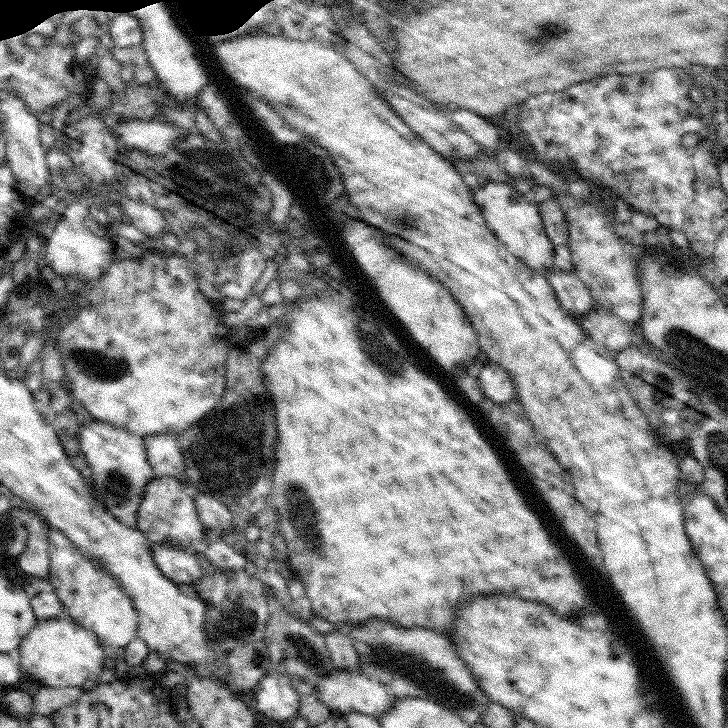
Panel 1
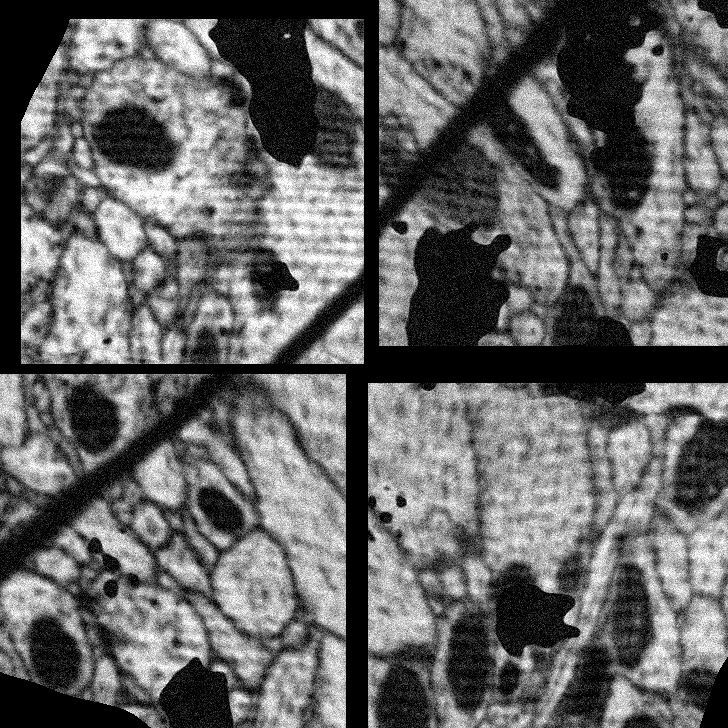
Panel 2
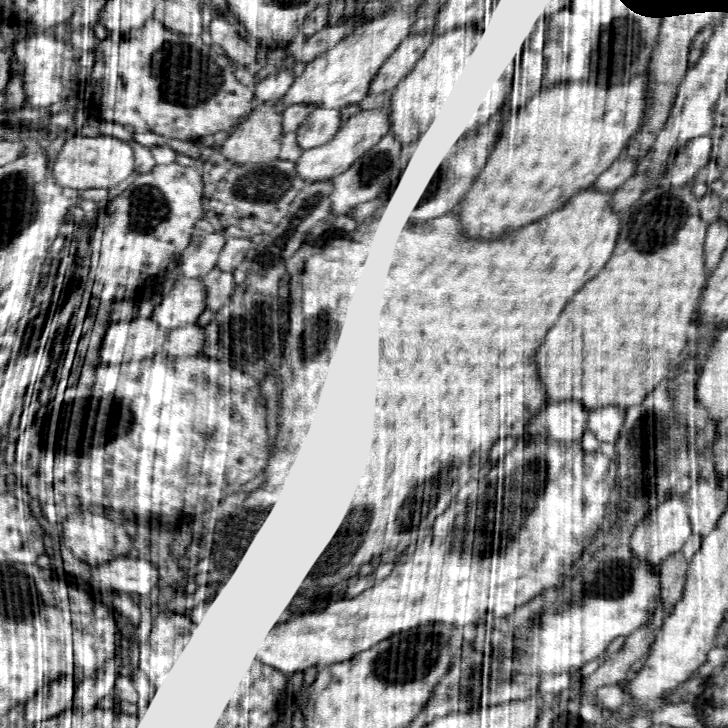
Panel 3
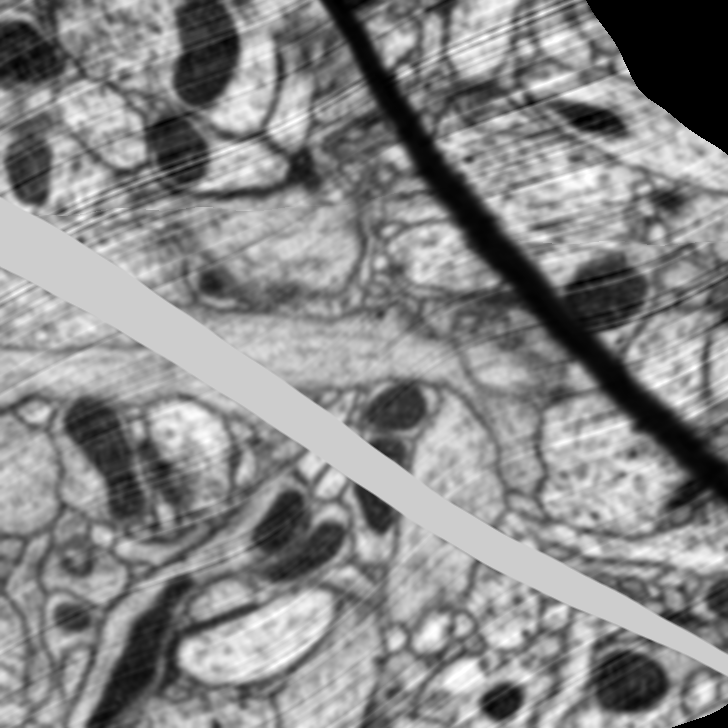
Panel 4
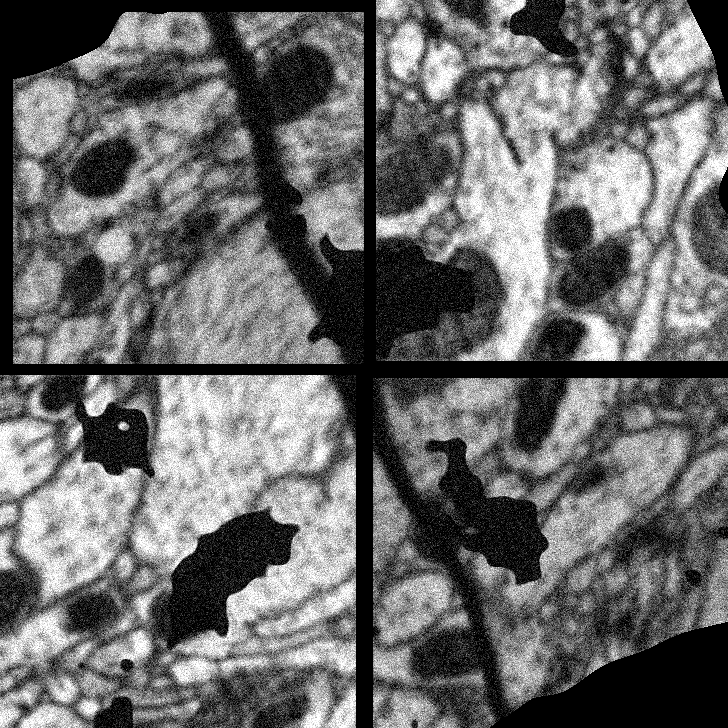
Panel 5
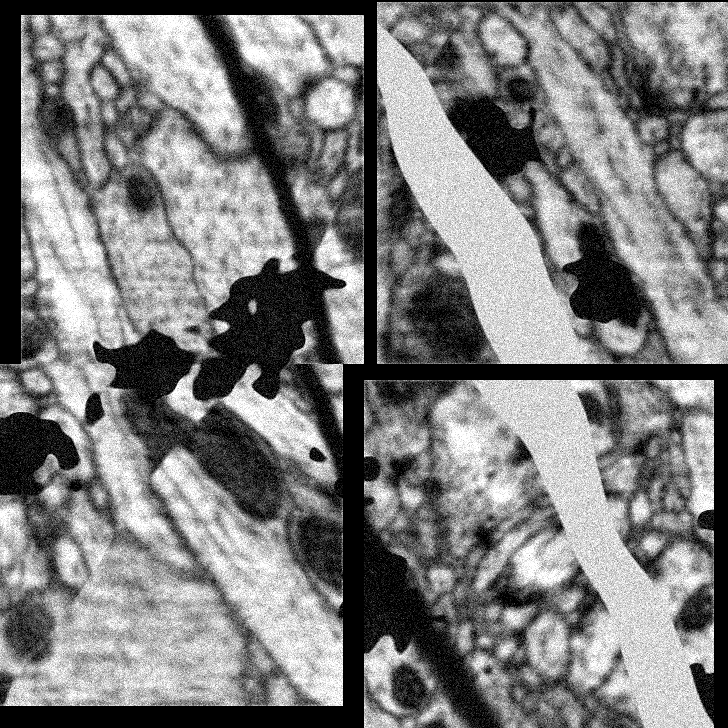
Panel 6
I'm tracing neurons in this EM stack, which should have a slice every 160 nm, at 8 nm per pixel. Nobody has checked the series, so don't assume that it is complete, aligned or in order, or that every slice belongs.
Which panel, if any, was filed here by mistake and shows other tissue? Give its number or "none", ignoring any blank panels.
4

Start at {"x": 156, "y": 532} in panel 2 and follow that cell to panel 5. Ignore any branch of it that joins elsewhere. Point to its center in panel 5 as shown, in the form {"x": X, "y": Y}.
{"x": 24, "y": 355}

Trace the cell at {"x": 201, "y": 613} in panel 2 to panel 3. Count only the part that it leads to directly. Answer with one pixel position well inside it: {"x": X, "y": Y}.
{"x": 466, "y": 5}

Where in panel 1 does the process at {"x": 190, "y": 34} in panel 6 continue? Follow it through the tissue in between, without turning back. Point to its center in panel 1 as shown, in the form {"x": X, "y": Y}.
{"x": 582, "y": 682}

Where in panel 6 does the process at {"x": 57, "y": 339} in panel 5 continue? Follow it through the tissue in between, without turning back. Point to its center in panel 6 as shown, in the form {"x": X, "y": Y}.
{"x": 330, "y": 103}

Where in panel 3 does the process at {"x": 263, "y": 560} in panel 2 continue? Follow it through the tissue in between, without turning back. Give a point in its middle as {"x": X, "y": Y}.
{"x": 447, "y": 74}

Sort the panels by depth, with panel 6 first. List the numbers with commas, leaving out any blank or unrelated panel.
6, 1, 3, 5, 2

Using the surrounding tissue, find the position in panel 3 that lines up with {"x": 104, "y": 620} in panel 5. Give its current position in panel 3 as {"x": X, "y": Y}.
{"x": 646, "y": 158}

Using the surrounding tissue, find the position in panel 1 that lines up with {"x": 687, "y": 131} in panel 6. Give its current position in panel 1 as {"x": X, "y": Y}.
{"x": 111, "y": 659}

